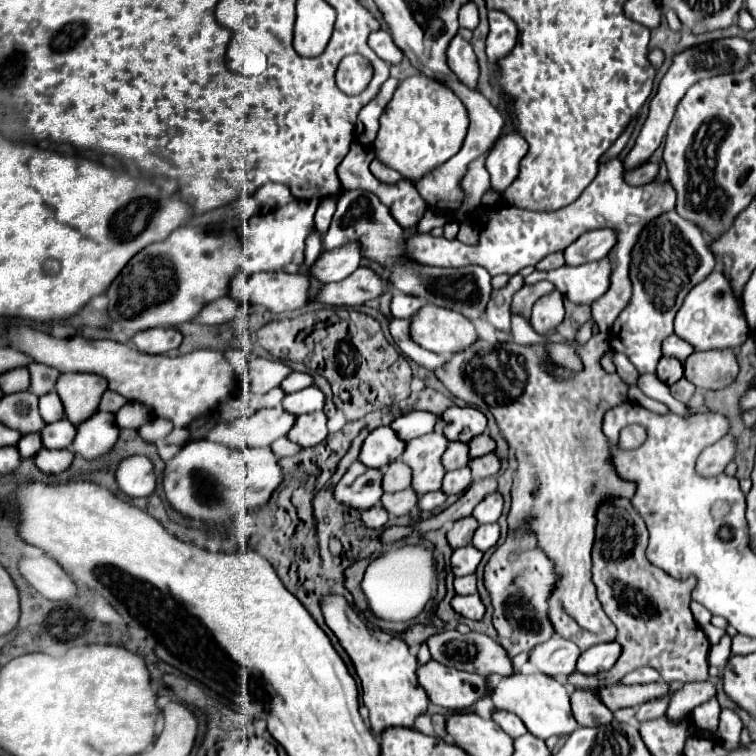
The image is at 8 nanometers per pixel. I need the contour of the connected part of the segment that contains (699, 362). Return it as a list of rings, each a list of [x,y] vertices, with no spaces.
[[[734,349],[694,351],[684,361],[684,377],[698,389],[718,391],[736,381],[738,361]]]

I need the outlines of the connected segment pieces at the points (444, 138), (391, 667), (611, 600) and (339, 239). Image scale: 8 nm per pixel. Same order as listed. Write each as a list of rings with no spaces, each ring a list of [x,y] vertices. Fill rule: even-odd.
[[[420,73],[398,85],[392,101],[380,117],[380,129],[372,143],[372,151],[378,161],[402,173],[404,179],[416,183],[460,151],[466,129],[466,107],[454,91]]]
[[[324,595],[320,599],[320,607],[326,625],[338,637],[362,681],[362,699],[370,711],[370,723],[376,735],[380,735],[388,727],[412,727],[414,719],[426,713],[430,701],[426,697],[426,691],[418,685],[418,661],[410,653],[410,647],[396,635],[390,635],[382,629],[370,629],[342,595]]]
[[[628,499],[612,501],[600,509],[592,549],[592,581],[598,589],[598,601],[618,629],[616,641],[622,645],[622,657],[610,671],[598,675],[584,675],[578,671],[572,673],[568,677],[570,687],[616,685],[626,673],[646,665],[656,665],[662,679],[670,681],[674,687],[708,679],[710,641],[690,611],[690,593],[696,581],[672,579],[646,559],[646,547],[646,525],[638,519],[638,513],[630,509]]]
[[[344,191],[340,195],[338,209],[332,217],[332,225],[326,237],[322,239],[322,247],[324,251],[330,251],[352,241],[360,241],[362,257],[378,263],[388,273],[386,279],[394,289],[424,299],[430,305],[458,311],[470,321],[484,317],[492,293],[492,285],[490,285],[492,277],[486,273],[486,269],[476,265],[468,265],[460,269],[442,269],[442,267],[428,267],[412,261],[406,253],[404,229],[396,223],[396,219],[390,215],[390,209],[374,193]]]

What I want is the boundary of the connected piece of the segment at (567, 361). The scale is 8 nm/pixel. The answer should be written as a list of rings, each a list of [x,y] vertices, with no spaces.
[[[548,343],[546,348],[548,349],[551,359],[559,365],[562,365],[573,371],[580,371],[583,369],[580,358],[570,345],[566,343],[554,345]]]

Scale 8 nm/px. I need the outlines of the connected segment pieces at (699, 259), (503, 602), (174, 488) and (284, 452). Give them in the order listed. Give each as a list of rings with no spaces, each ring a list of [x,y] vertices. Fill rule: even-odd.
[[[674,211],[660,217],[660,229],[654,223],[654,227],[642,231],[638,245],[632,251],[630,277],[634,283],[634,295],[610,331],[610,347],[624,353],[640,375],[656,373],[656,365],[662,357],[662,341],[674,333],[674,315],[682,307],[688,291],[706,279],[714,265],[716,261],[706,237],[698,233],[690,221],[682,221]]]
[[[516,531],[508,535],[506,543],[496,549],[492,559],[484,569],[484,583],[492,597],[494,605],[494,627],[498,631],[498,641],[506,649],[508,657],[514,657],[522,651],[532,651],[538,643],[544,643],[552,637],[552,625],[548,621],[548,605],[546,597],[550,597],[550,589],[554,583],[554,565],[550,559],[534,545],[534,537]]]
[[[208,439],[202,441],[188,441],[178,455],[174,455],[170,461],[166,461],[164,469],[164,491],[168,497],[168,503],[182,515],[192,519],[204,519],[204,521],[218,521],[218,523],[230,523],[234,517],[250,513],[252,509],[266,503],[266,497],[282,483],[282,469],[278,465],[278,457],[266,447],[266,449],[230,449],[218,443],[212,443]]]
[[[282,437],[282,439],[276,439],[276,441],[270,445],[270,449],[272,449],[278,457],[288,457],[288,455],[298,453],[300,445],[294,445],[294,443],[290,443],[286,437]]]

